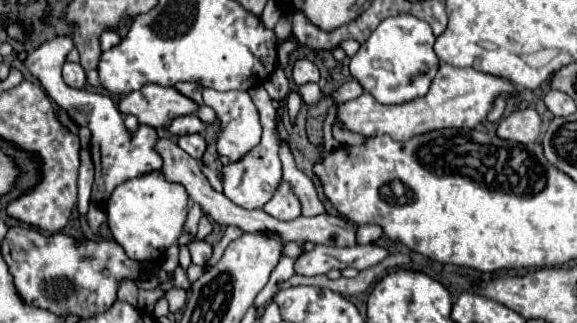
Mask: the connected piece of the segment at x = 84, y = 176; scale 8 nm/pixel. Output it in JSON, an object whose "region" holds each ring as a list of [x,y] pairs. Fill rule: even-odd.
{"region":[[[81,149],[81,167],[79,167],[79,213],[87,213],[89,197],[93,185],[93,161],[87,149]]]}

